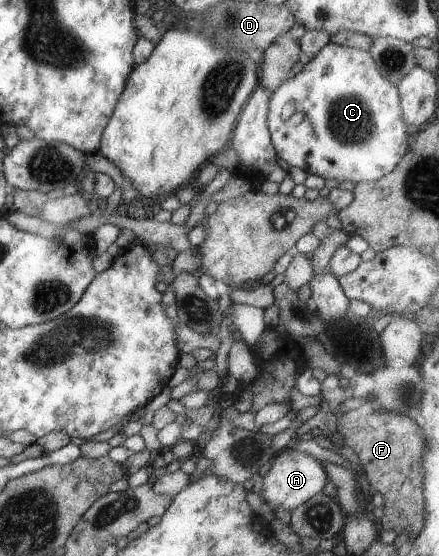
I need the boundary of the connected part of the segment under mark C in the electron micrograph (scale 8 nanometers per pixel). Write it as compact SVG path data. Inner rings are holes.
M329 43L303 69L279 83L269 95L267 125L277 156L307 174L324 180L335 179L339 184L352 181L357 185L375 182L397 167L407 153L409 133L403 115L398 87L379 73L368 51Z

